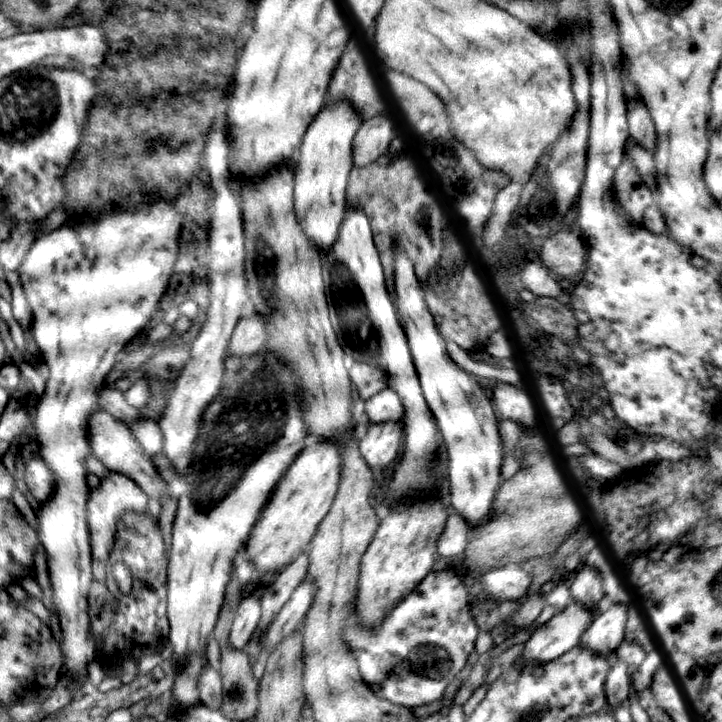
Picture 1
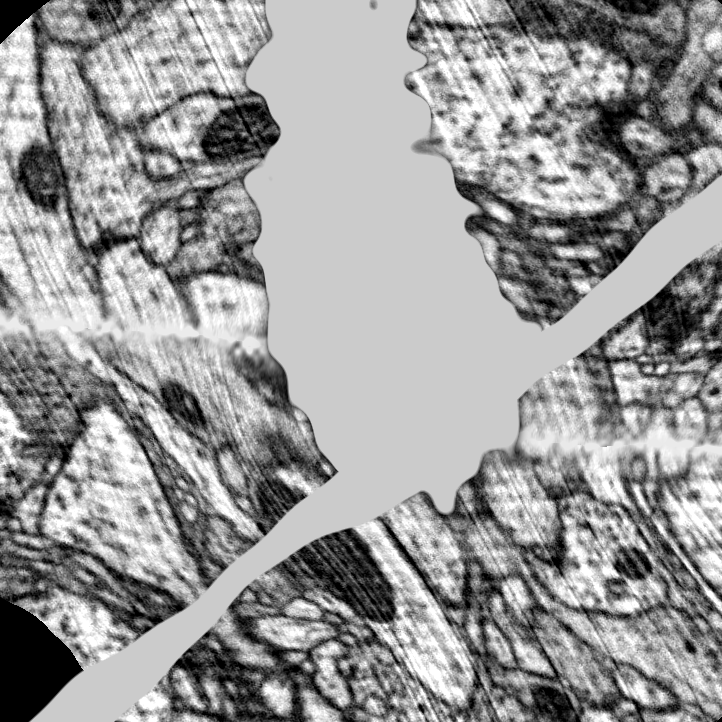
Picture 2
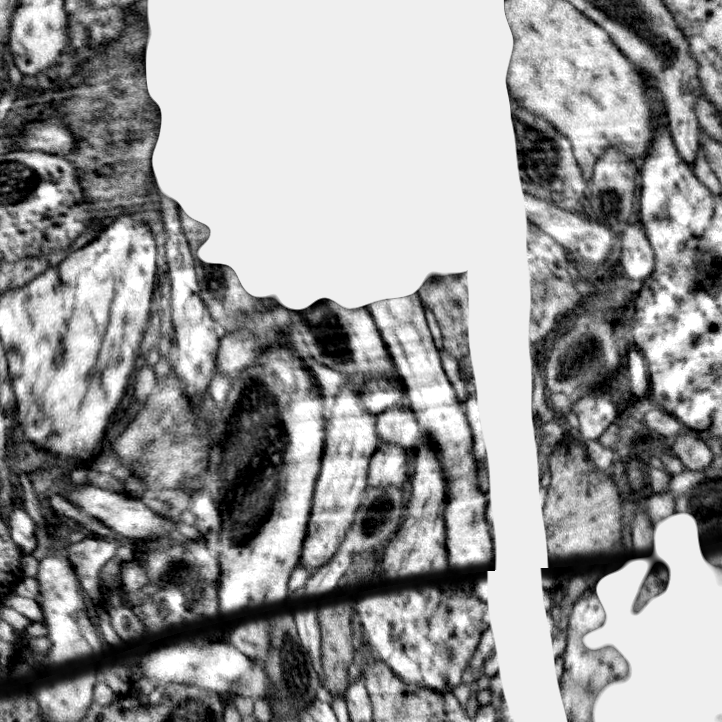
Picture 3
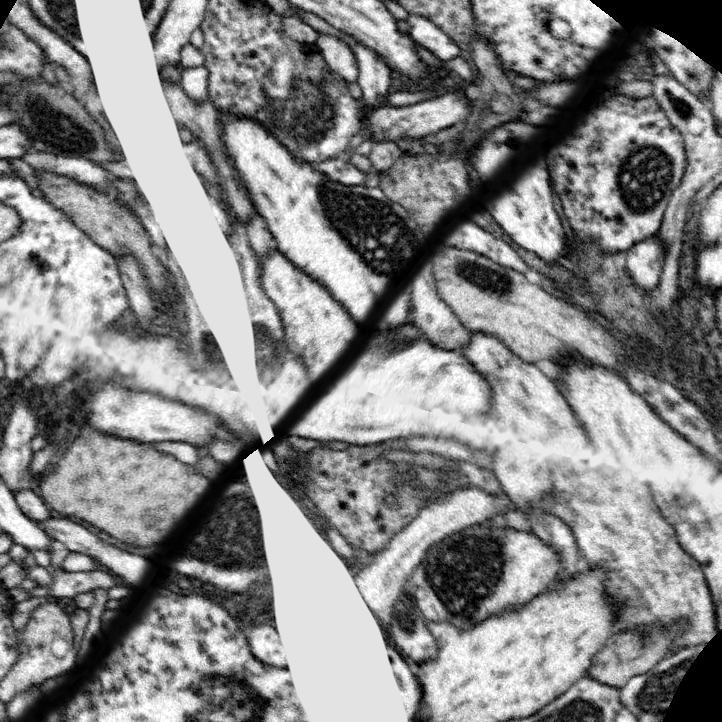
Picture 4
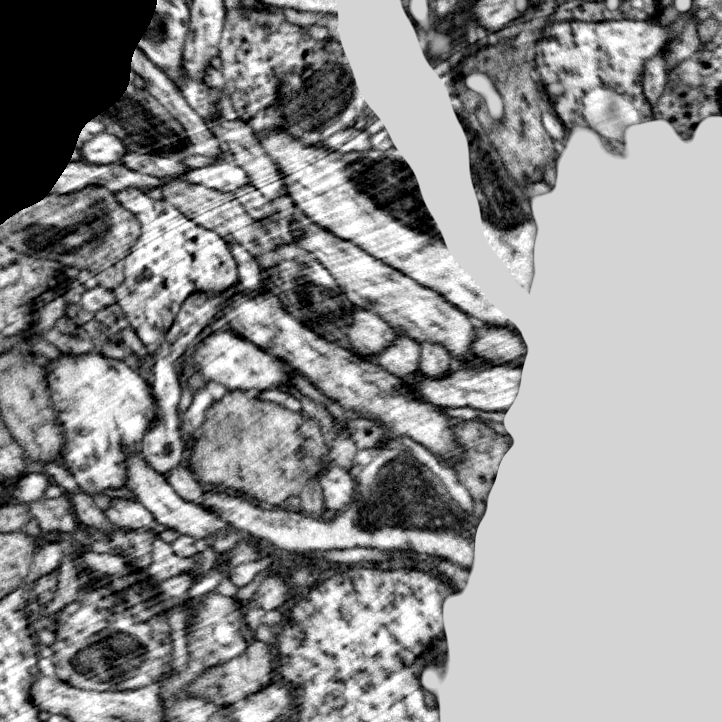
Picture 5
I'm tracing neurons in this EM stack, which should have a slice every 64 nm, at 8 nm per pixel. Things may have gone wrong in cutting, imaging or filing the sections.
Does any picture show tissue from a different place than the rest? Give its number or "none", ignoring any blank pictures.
none

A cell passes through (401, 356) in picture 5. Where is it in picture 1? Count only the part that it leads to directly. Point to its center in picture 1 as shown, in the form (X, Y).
(389, 406)

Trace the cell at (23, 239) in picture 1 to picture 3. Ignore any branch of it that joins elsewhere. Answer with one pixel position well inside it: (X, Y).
(19, 275)

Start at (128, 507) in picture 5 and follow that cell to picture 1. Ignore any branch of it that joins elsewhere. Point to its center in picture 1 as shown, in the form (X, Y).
(606, 633)

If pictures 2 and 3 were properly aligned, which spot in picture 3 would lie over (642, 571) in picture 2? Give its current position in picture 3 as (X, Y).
(449, 664)

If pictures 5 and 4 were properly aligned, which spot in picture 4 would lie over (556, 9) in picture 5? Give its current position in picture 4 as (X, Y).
(520, 117)

